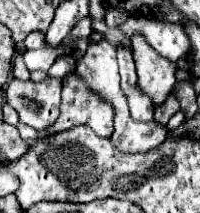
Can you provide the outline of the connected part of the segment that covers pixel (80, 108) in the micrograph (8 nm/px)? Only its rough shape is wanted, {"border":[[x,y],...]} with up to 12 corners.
{"border":[[70,71],[62,79],[62,115],[44,131],[18,123],[20,137],[88,125],[100,137],[114,133],[114,107]]}

